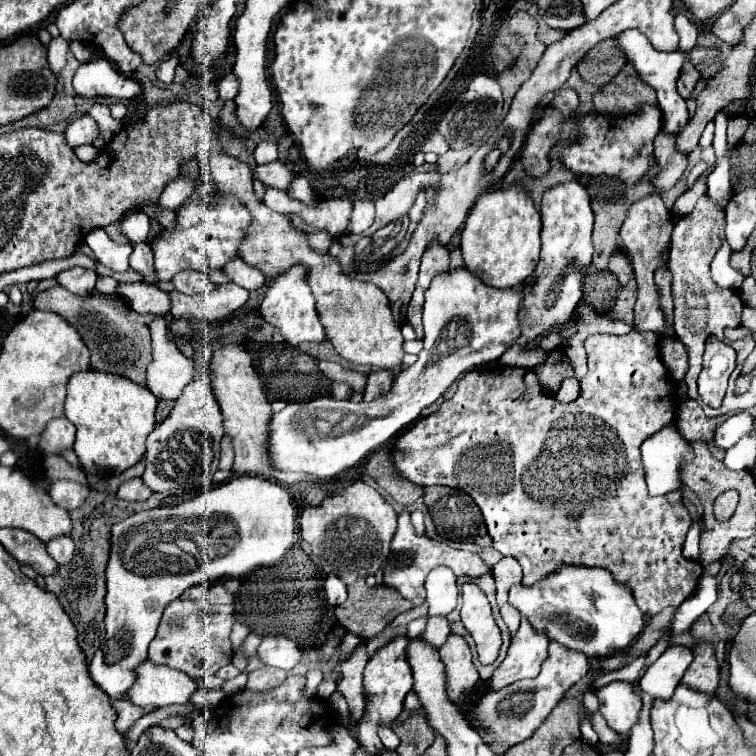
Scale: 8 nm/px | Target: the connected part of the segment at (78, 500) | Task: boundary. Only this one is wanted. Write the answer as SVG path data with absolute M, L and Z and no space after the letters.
M58 480L50 484L50 498L62 506L64 510L74 510L78 506L82 506L82 502L88 498L90 488L82 486L78 482L70 482L70 480Z

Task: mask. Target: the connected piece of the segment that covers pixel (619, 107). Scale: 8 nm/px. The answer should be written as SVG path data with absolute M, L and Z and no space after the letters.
M626 64L592 100L600 112L628 114L634 112L638 104L656 104L656 92L640 78L632 64Z

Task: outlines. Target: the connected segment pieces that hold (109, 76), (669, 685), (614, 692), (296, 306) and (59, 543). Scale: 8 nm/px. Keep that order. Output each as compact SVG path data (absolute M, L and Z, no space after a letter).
M106 58L82 64L74 74L74 90L80 98L108 96L116 100L132 100L142 94L140 82L120 74Z
M682 646L668 648L640 678L642 692L650 694L652 698L670 698L680 684L686 668L692 662L692 650Z
M614 680L608 686L598 688L596 696L600 702L600 714L606 718L608 726L620 734L630 732L630 728L638 722L642 708L642 700L632 690L632 684Z
M294 266L294 268L290 268L290 272L282 274L278 280L274 280L274 284L270 286L270 290L266 292L266 296L262 300L260 314L264 316L266 322L276 326L282 332L282 336L286 338L286 342L290 342L292 346L298 346L304 340L306 342L324 342L326 340L322 324L318 322L314 296L310 294L310 286L306 286L306 274L304 274L302 266Z
M68 534L56 536L56 538L46 542L46 550L58 564L68 564L72 560L72 554L74 554L74 542Z

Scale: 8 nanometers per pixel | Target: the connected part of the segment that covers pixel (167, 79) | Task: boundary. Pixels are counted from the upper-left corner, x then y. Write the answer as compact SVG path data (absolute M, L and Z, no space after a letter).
M170 54L168 60L158 66L158 72L156 72L158 78L160 78L164 84L170 84L170 82L174 80L174 68L176 68L176 66L178 66L178 56L176 56L176 54Z

